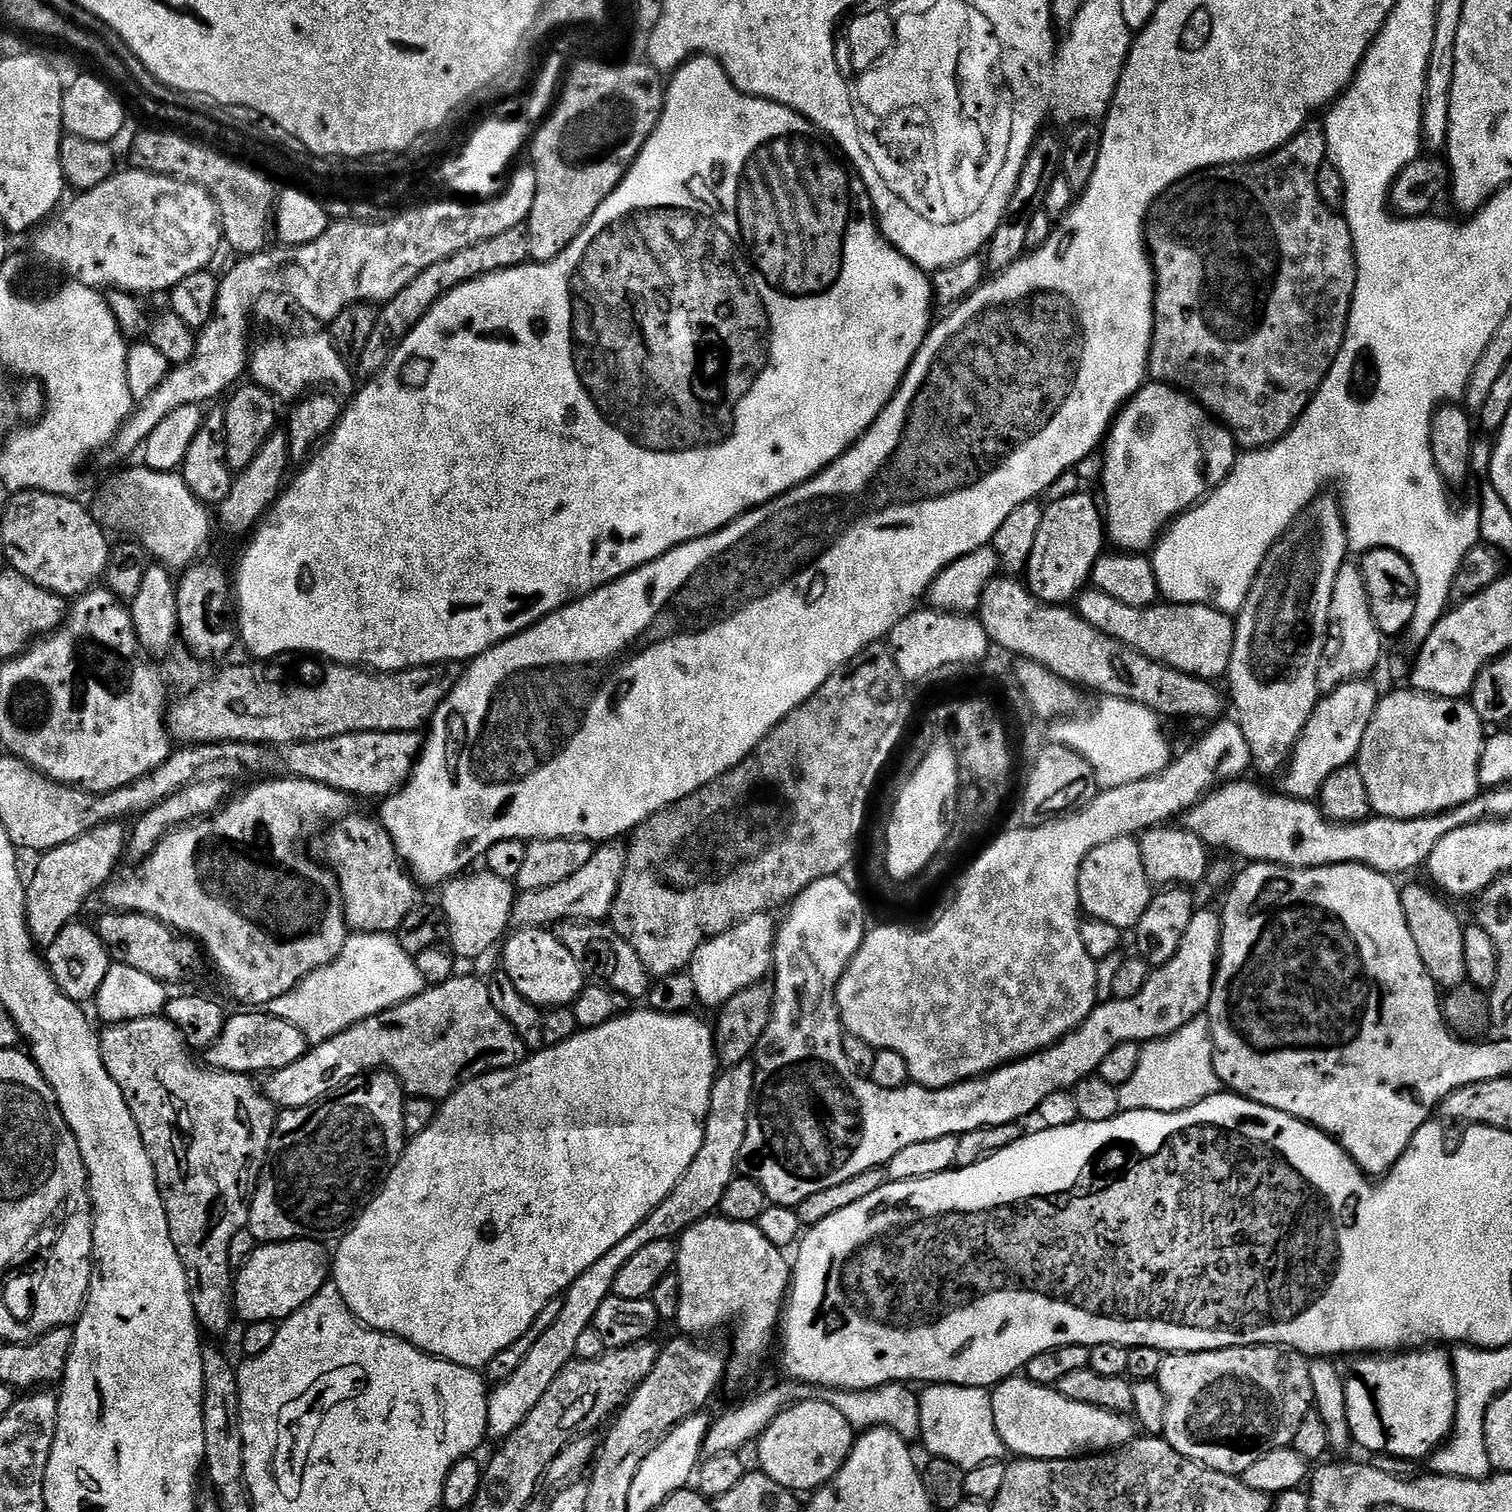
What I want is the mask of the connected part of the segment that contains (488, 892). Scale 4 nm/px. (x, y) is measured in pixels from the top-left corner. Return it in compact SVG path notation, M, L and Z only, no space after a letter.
M489 872L454 878L443 887L442 908L448 921L448 942L457 959L474 960L484 955L507 933L515 904L515 885Z

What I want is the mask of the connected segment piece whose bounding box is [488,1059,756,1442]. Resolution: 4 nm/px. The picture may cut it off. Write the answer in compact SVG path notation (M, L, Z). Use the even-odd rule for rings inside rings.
M751 1059L743 1060L741 1064L733 1064L725 1067L717 1075L712 1093L710 1094L710 1110L704 1123L704 1137L702 1138L702 1150L694 1154L694 1162L690 1162L690 1170L682 1174L682 1178L674 1186L674 1190L658 1207L651 1212L644 1221L614 1250L606 1250L590 1270L586 1270L576 1279L564 1293L562 1299L562 1314L558 1314L558 1322L534 1342L530 1354L514 1370L506 1380L501 1380L489 1391L488 1394L488 1436L496 1439L496 1442L504 1441L538 1406L538 1398L546 1394L550 1382L558 1378L558 1374L575 1357L575 1344L582 1330L593 1327L598 1306L610 1295L614 1278L618 1278L618 1270L642 1250L642 1246L650 1246L650 1242L659 1240L672 1240L679 1237L694 1222L704 1220L713 1215L719 1209L722 1202L722 1194L726 1194L726 1186L736 1179L738 1169L738 1154L742 1150L742 1142L746 1142L746 1126L748 1115L752 1109L752 1095L754 1094L754 1082L756 1081L756 1066Z

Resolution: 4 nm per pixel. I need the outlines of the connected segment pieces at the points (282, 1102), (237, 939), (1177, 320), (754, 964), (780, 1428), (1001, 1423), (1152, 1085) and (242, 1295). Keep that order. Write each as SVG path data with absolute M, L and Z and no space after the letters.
M458 974L446 983L427 987L419 995L413 999L408 999L404 1003L400 1003L396 1007L392 1007L388 1011L380 1012L378 1015L372 1015L368 1019L364 1019L360 1023L356 1023L352 1027L348 1027L344 1032L339 1032L334 1038L328 1039L324 1043L313 1045L302 1057L296 1062L292 1062L290 1066L279 1068L276 1072L271 1072L265 1077L265 1084L262 1084L262 1091L272 1104L279 1109L285 1108L301 1108L310 1105L322 1097L327 1096L336 1088L340 1088L346 1081L352 1077L363 1076L366 1072L387 1070L395 1073L400 1083L404 1087L407 1095L418 1097L430 1097L432 1100L445 1100L455 1092L464 1081L474 1080L479 1076L483 1076L487 1072L498 1072L501 1068L514 1068L526 1059L526 1049L523 1042L514 1034L514 1030L506 1022L506 1018L502 1018L502 1014L498 1014L498 1010L494 1009L494 1004L490 1001L489 988L487 983L481 978L474 976L463 976Z
M268 778L265 784L256 782L249 792L244 792L240 797L229 799L221 807L220 811L190 824L185 824L169 832L164 841L154 850L154 854L143 861L137 872L132 872L129 876L121 875L113 879L111 883L103 889L102 897L113 909L122 912L141 912L143 916L152 916L155 920L161 920L167 928L171 928L177 934L196 941L197 945L212 959L212 964L224 975L224 980L228 983L228 988L232 991L232 996L236 1000L241 1000L244 1006L267 1006L274 1002L274 998L282 998L282 994L294 992L298 985L305 980L314 970L334 962L338 954L342 954L342 946L348 941L350 929L344 917L344 895L340 889L340 884L336 880L336 874L330 868L325 868L323 864L317 862L296 839L307 834L311 828L318 824L327 825L329 822L339 822L349 815L349 797L343 792L336 792L330 786L310 782L309 780L298 780L295 778Z
M1309 123L1289 144L1282 145L1271 156L1263 157L1255 162L1245 163L1243 166L1209 168L1202 172L1193 172L1192 175L1184 177L1183 180L1178 181L1172 188L1167 188L1157 198L1152 204L1152 209L1148 212L1148 219L1144 225L1144 242L1148 245L1148 255L1152 257L1152 269L1156 272L1156 317L1152 327L1152 345L1148 351L1148 376L1157 384L1170 384L1173 388L1183 390L1187 395L1199 401L1219 423L1223 424L1232 433L1232 439L1244 450L1270 447L1271 444L1282 439L1300 421L1301 414L1308 409L1308 403L1322 386L1322 382L1328 376L1328 371L1334 366L1334 362L1342 350L1342 342L1348 329L1348 315L1352 309L1352 299L1356 289L1356 251L1354 250L1354 242L1352 241L1348 221L1344 219L1339 211L1327 208L1318 194L1316 179L1318 178L1318 170L1328 160L1328 143L1324 137L1323 127L1319 123L1315 123Z
M759 912L698 946L686 971L694 978L696 999L701 1005L719 1010L734 994L742 994L742 990L761 983L764 975L773 971L772 950L778 924L772 918L767 912Z
M813 1398L778 1414L760 1437L754 1451L760 1459L759 1467L774 1478L774 1482L797 1494L804 1494L804 1491L812 1494L836 1477L840 1465L852 1452L853 1443L854 1430L850 1422L846 1422L846 1418L842 1418L842 1414L824 1399Z
M1020 1374L997 1384L991 1389L991 1396L994 1426L1002 1442L1009 1453L1025 1460L1070 1460L1081 1454L1120 1448L1134 1439L1134 1424L1127 1415L1108 1412L1093 1404L1070 1402L1055 1387L1036 1384Z
M1197 1018L1162 1040L1147 1041L1141 1047L1138 1070L1130 1082L1119 1085L1120 1106L1125 1112L1154 1110L1181 1112L1208 1096L1221 1091L1222 1085L1214 1070L1212 1027L1207 1019Z
M291 1240L281 1244L260 1244L250 1254L250 1258L235 1273L234 1276L234 1312L237 1317L244 1319L245 1325L258 1322L283 1322L298 1311L314 1294L322 1290L322 1286L330 1280L330 1252L319 1240Z

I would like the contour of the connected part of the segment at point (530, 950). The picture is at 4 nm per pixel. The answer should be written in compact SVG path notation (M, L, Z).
M521 928L513 931L503 941L503 946L502 971L508 975L510 982L514 982L514 986L518 986L518 994L540 1005L541 1009L571 1005L586 986L583 970L578 966L578 962L574 962L570 950L562 946L555 931L548 928Z

